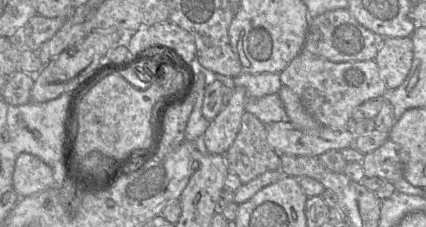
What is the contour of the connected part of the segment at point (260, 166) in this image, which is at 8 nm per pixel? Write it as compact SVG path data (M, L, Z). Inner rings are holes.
M246 111L240 130L224 156L229 171L239 177L241 185L267 171L281 169L281 156L267 140L267 125Z

